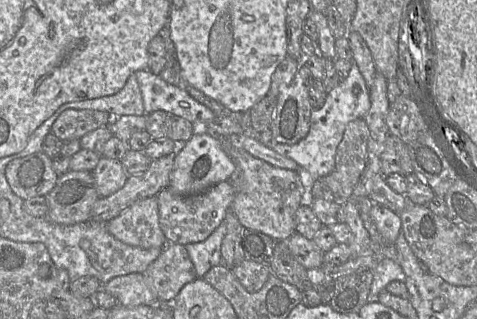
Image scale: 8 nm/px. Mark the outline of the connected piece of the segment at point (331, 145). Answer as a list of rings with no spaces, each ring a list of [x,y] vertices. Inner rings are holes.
[[[353,63],[346,79],[343,80],[342,82],[339,82],[339,84],[331,92],[327,94],[323,107],[320,108],[319,110],[312,110],[311,117],[310,117],[309,132],[307,136],[304,139],[300,140],[298,143],[293,144],[293,145],[277,143],[272,138],[270,129],[259,133],[253,130],[252,127],[247,128],[240,135],[224,136],[224,138],[226,138],[227,141],[230,142],[234,147],[241,147],[241,139],[243,138],[254,138],[257,141],[264,144],[265,146],[274,150],[278,154],[294,160],[298,164],[302,172],[304,173],[304,176],[306,178],[309,178],[310,181],[314,181],[320,177],[326,176],[330,174],[331,172],[333,172],[333,170],[335,169],[335,154],[337,151],[337,147],[343,138],[344,131],[345,131],[347,124],[355,119],[359,119],[359,118],[364,119],[364,117],[367,115],[370,109],[370,106],[371,106],[370,91],[358,67],[356,66],[355,63]],[[355,86],[359,88],[358,94],[355,94],[353,92],[353,88]]]

